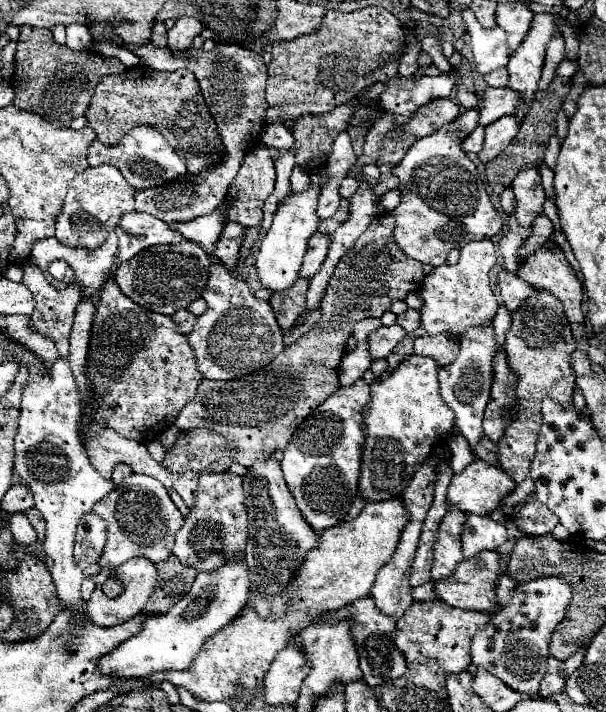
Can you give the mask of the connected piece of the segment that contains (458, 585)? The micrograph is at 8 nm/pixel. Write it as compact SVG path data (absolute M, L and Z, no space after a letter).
M486 550L486 552L480 552L468 560L462 560L458 566L456 566L456 576L452 576L452 580L446 580L446 584L436 584L436 594L440 600L444 600L446 604L452 604L456 608L464 608L464 610L480 610L480 612L486 612L486 614L492 614L496 612L496 596L498 596L498 604L506 606L508 602L512 602L512 592L516 586L514 580L506 574L500 576L498 580L498 574L500 574L500 554L494 552L494 550Z

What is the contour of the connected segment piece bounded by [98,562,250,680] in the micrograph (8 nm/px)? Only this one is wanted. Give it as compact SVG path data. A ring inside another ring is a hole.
M232 562L216 572L198 572L188 594L166 614L148 616L140 630L118 644L110 654L98 658L98 672L108 678L144 678L156 672L190 670L204 642L230 624L248 602L248 570L246 562Z

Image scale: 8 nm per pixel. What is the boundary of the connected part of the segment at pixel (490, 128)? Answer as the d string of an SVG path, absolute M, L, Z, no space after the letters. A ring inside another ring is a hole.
M502 116L500 120L492 122L486 126L486 140L484 140L484 148L478 154L478 158L482 162L492 160L494 156L498 156L518 134L520 128L520 120L516 116Z

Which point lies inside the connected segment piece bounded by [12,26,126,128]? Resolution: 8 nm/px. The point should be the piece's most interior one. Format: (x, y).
(50, 79)

